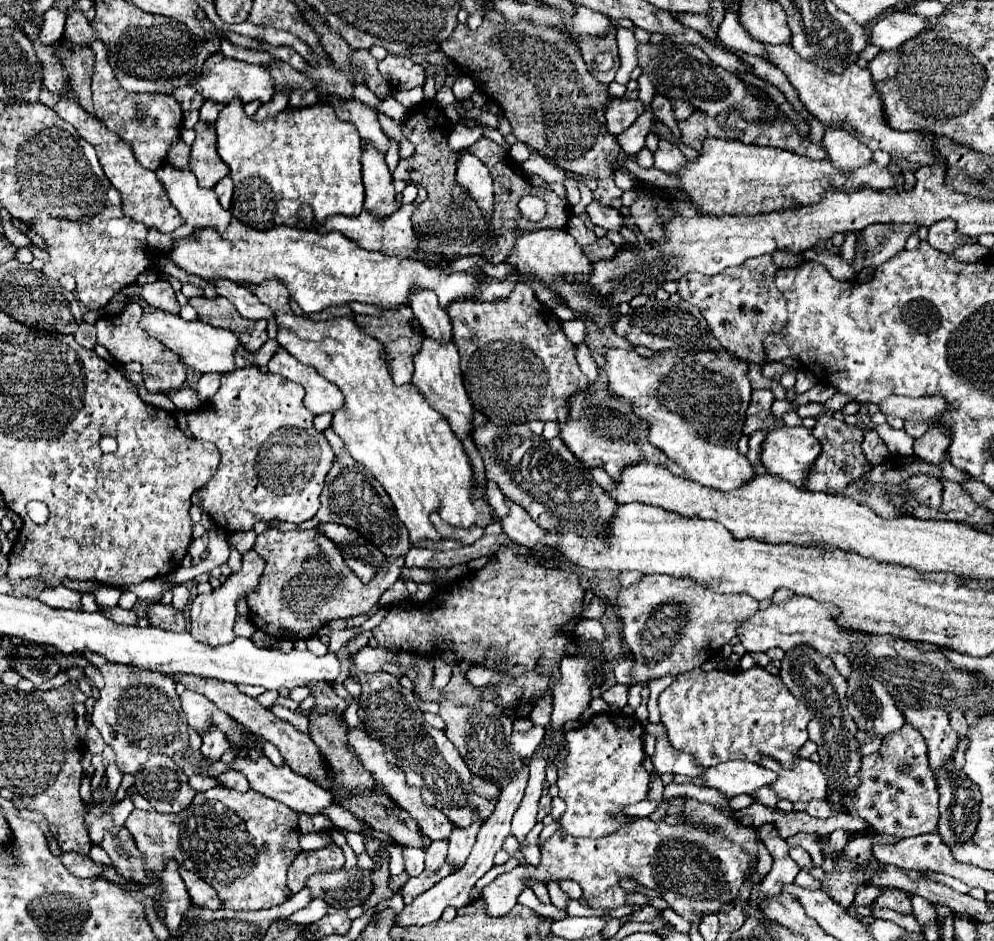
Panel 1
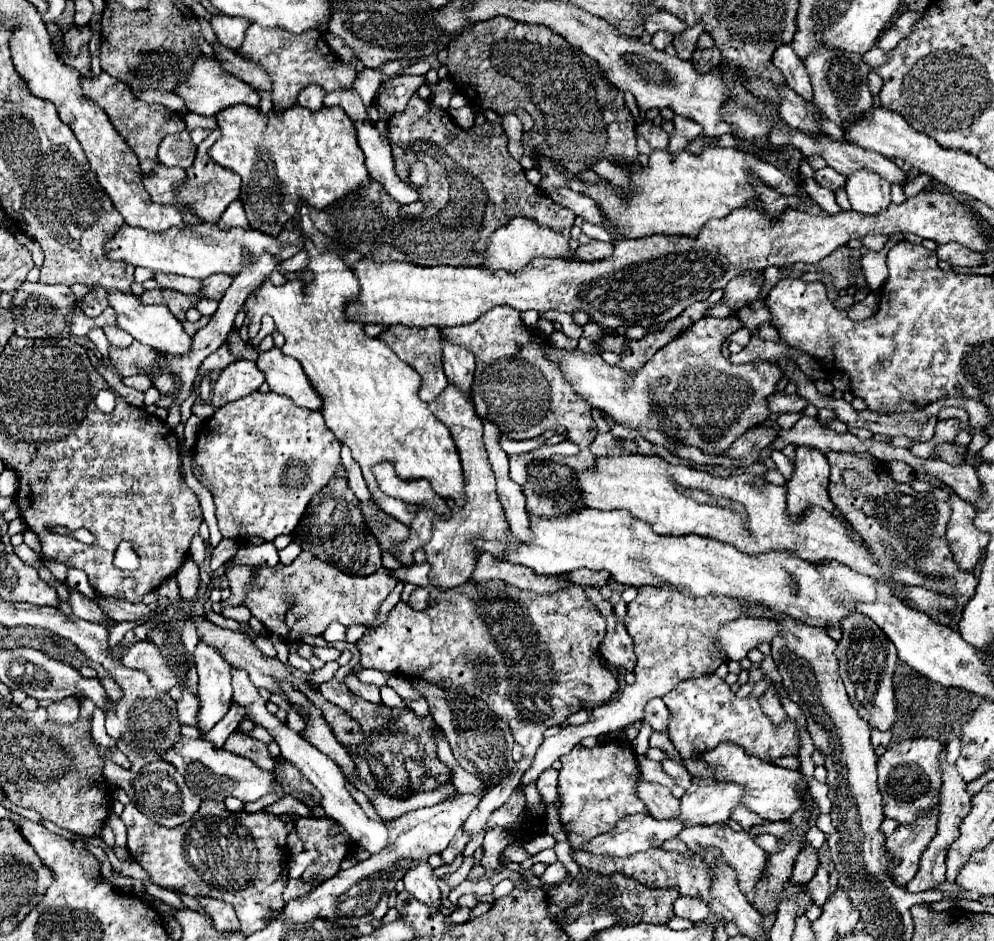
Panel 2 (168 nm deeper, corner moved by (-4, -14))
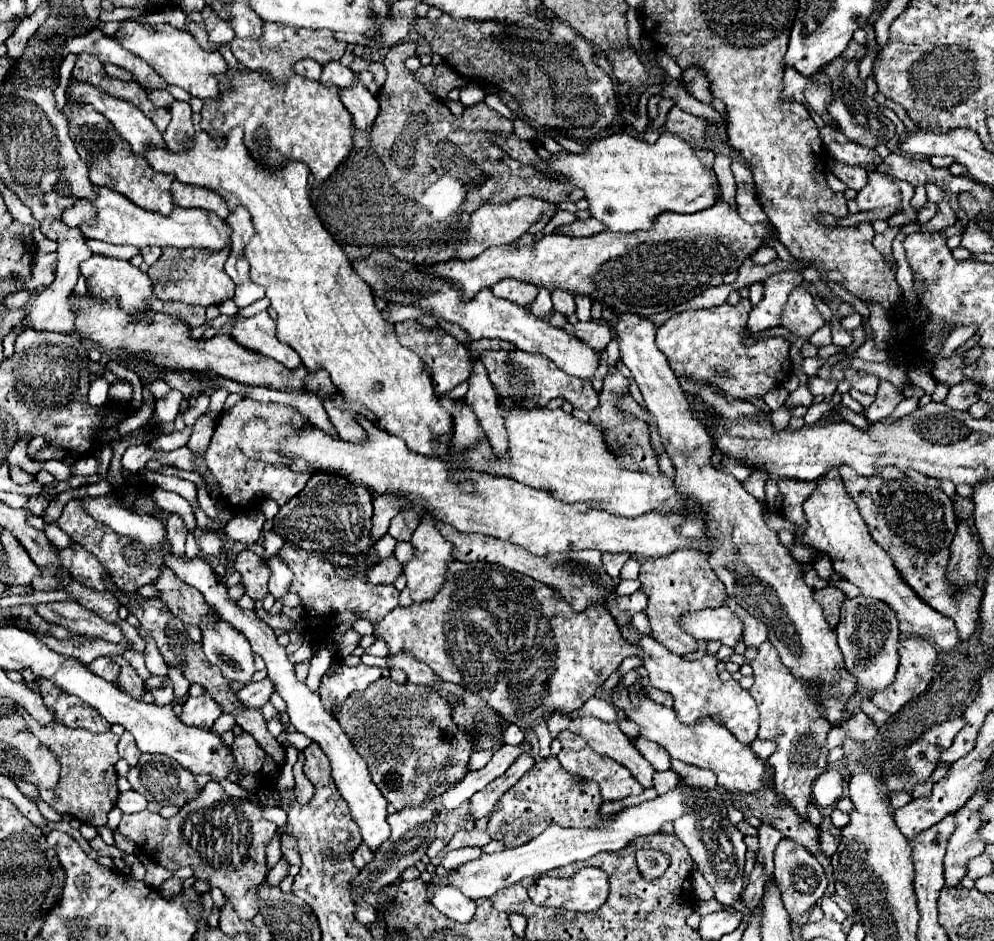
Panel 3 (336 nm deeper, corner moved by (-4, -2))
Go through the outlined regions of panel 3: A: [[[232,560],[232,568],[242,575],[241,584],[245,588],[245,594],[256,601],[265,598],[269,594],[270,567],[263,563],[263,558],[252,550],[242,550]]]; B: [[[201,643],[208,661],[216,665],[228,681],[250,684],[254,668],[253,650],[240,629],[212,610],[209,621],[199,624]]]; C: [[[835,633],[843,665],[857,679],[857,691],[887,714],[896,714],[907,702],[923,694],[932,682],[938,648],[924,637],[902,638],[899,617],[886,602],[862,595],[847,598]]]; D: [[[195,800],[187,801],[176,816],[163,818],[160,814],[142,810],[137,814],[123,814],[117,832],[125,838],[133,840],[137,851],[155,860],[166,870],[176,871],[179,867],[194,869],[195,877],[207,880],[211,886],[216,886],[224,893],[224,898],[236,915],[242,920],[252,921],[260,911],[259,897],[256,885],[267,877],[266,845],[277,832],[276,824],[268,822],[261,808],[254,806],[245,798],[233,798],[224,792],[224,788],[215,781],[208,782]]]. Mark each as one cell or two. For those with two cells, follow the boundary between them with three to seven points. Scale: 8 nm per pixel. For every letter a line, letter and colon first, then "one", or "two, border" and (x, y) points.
A: one
B: one
C: two, border (901, 637), (896, 644), (899, 661), (894, 678), (886, 687), (873, 690), (869, 696)
D: one

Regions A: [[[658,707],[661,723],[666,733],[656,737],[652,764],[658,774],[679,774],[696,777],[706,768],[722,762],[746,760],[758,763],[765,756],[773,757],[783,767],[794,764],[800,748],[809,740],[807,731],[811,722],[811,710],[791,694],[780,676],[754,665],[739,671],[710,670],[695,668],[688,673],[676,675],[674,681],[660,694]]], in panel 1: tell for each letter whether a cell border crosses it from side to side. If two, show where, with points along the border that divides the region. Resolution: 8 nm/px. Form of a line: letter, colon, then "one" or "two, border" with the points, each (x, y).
A: two, border (666, 732), (669, 743), (674, 748), (688, 753), (704, 769)

